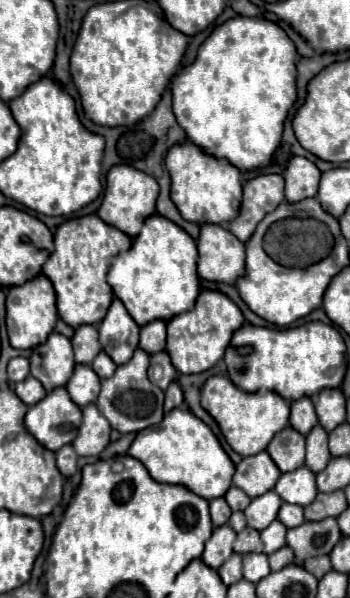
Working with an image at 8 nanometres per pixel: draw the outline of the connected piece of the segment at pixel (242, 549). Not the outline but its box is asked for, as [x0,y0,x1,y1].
[234,527,260,555]

